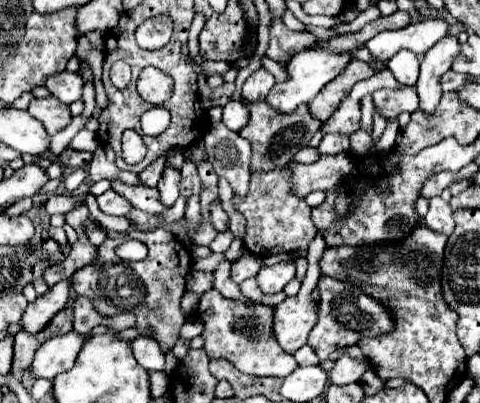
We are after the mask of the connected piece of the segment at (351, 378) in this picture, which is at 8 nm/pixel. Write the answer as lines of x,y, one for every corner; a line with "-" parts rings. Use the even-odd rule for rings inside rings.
342,355
332,371
328,373
330,375
330,383
336,383
336,385
348,385
348,383
354,383
358,381
366,371
370,369
370,363
368,359
354,359
350,355

